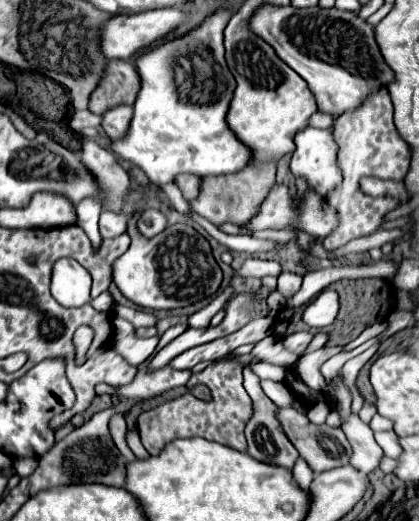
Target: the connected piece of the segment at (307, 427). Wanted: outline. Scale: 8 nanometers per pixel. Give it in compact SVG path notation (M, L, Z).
M293 406L281 408L281 410L277 412L277 418L279 418L279 424L281 424L283 432L287 434L287 438L291 440L291 444L297 448L299 456L309 464L309 468L311 468L315 474L349 464L351 446L349 446L349 440L347 440L347 436L343 434L341 428L333 428L333 426L327 426L327 424L317 426L317 424L309 422L309 418L307 418L305 414L297 412Z

